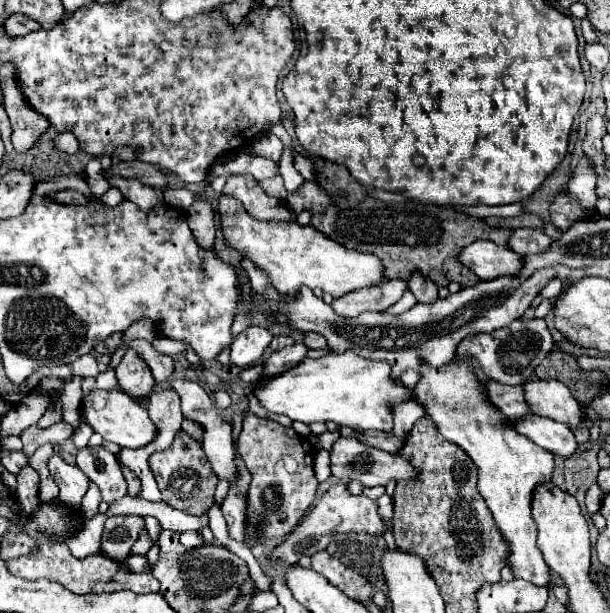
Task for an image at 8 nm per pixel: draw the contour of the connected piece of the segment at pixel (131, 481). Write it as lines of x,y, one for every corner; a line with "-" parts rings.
121,466
121,470
123,470
123,476
125,476
125,480
127,480
129,494
139,494
139,490
141,490
139,478
137,478
137,476
133,476
133,472
131,472
127,466

